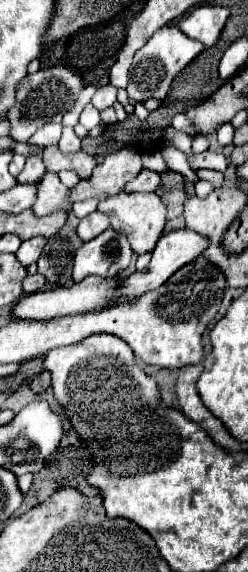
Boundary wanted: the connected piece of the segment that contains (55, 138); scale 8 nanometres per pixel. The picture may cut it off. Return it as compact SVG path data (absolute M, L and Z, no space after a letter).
M47 123L29 139L28 143L38 146L57 145L62 133L61 123Z

